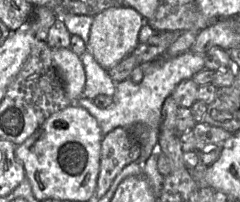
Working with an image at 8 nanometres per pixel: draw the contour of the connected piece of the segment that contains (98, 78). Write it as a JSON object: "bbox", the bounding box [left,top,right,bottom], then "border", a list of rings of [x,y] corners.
{"bbox":[80,49,116,99],"border":[[[88,49],[80,57],[86,74],[86,83],[82,97],[94,99],[99,94],[113,97],[116,92],[116,83],[108,75],[107,70],[97,63]]]}

